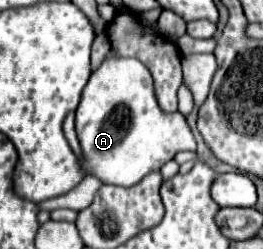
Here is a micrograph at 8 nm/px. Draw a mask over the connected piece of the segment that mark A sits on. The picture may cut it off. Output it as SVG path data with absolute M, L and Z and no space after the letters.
M110 55L102 61L102 65L92 73L88 85L82 91L82 101L76 109L76 133L80 139L82 153L86 157L86 165L82 165L86 175L98 177L106 185L132 187L142 177L152 171L160 171L160 167L170 161L178 151L196 151L194 135L186 123L182 113L166 113L160 109L154 93L152 73L138 61L128 57Z

